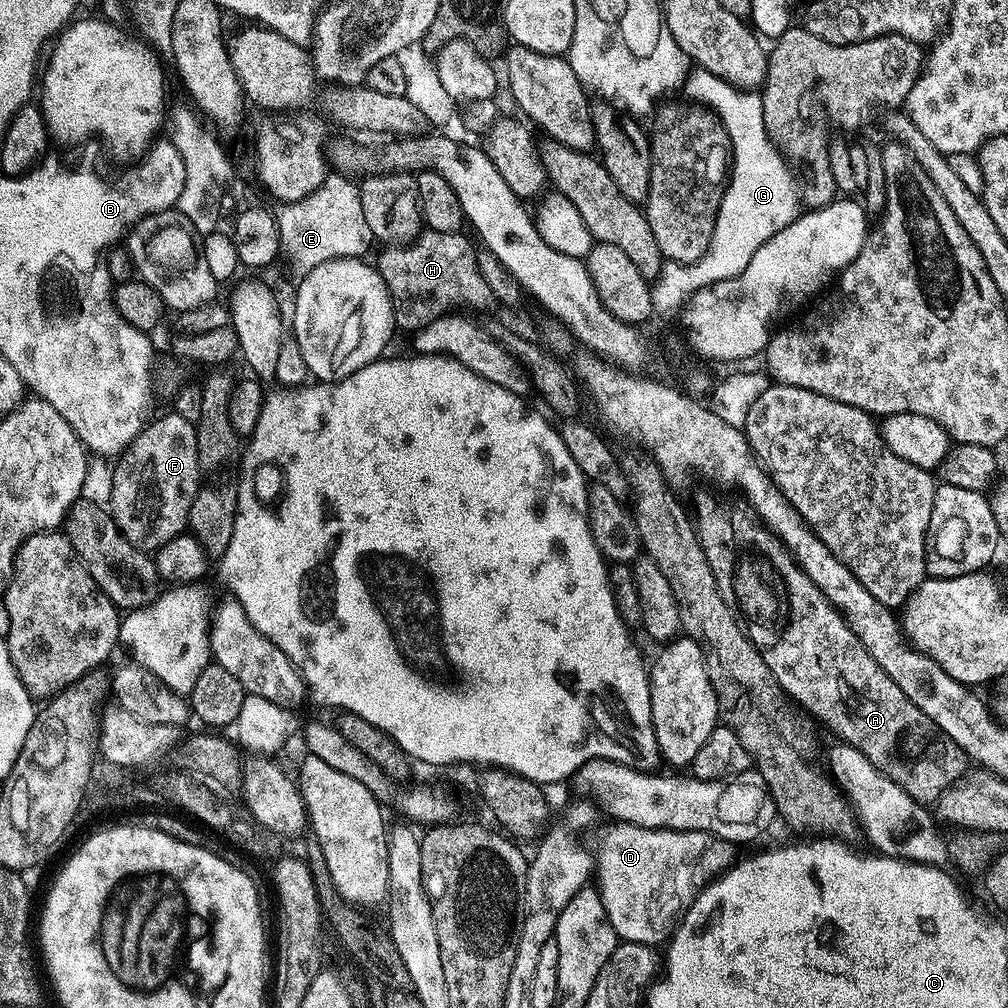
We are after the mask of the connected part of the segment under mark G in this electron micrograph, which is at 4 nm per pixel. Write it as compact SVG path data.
M699 66L693 67L693 69L693 72L689 71L687 73L682 88L692 88L691 101L695 96L704 96L704 102L705 100L712 100L712 105L716 104L714 111L716 115L728 116L728 122L724 125L724 129L728 131L729 128L732 128L732 131L728 133L732 143L730 149L730 175L726 181L720 208L716 212L716 225L714 226L714 234L710 238L710 249L713 253L720 252L723 248L748 248L749 253L756 252L771 236L778 234L790 222L790 215L788 216L789 165L786 163L780 149L772 143L768 136L768 128L762 118L763 104L760 101L760 96L752 100L752 97L756 95L756 92L752 90L742 90L740 95L736 96L741 89L735 88L733 84L729 84L724 88L727 82L718 77L712 80L715 74L710 70Z

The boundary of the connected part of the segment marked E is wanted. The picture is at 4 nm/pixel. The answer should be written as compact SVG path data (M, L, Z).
M325 175L323 183L314 191L277 211L284 259L297 279L308 276L310 270L322 262L363 257L364 251L374 244L372 231L366 224L366 214L362 212L359 187L355 183L352 185L347 175L336 175L340 176Z

